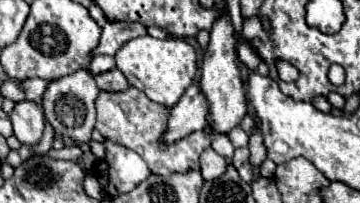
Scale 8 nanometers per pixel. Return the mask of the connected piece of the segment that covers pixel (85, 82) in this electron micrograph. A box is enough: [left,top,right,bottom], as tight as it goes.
[44,71,100,149]

